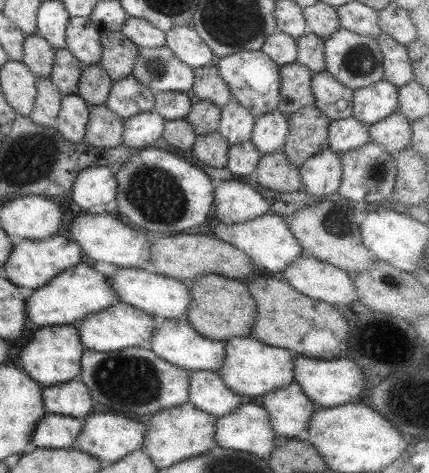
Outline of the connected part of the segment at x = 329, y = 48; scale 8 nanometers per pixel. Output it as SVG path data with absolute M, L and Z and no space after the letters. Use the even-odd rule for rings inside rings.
M339 28L324 40L323 56L325 71L352 92L369 87L382 79L382 54L373 37L362 37L350 30Z

